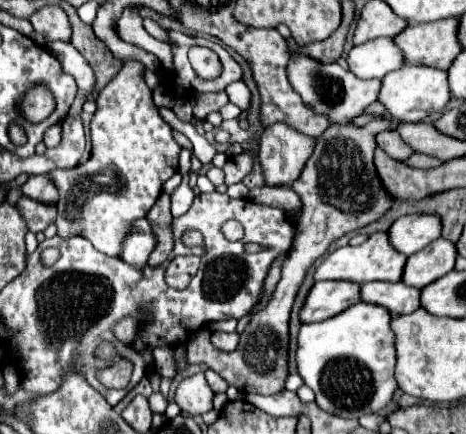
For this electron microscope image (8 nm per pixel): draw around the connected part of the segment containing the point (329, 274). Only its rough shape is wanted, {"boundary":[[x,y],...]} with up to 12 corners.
{"boundary":[[386,231],[340,247],[314,279],[400,281],[406,255]]}

